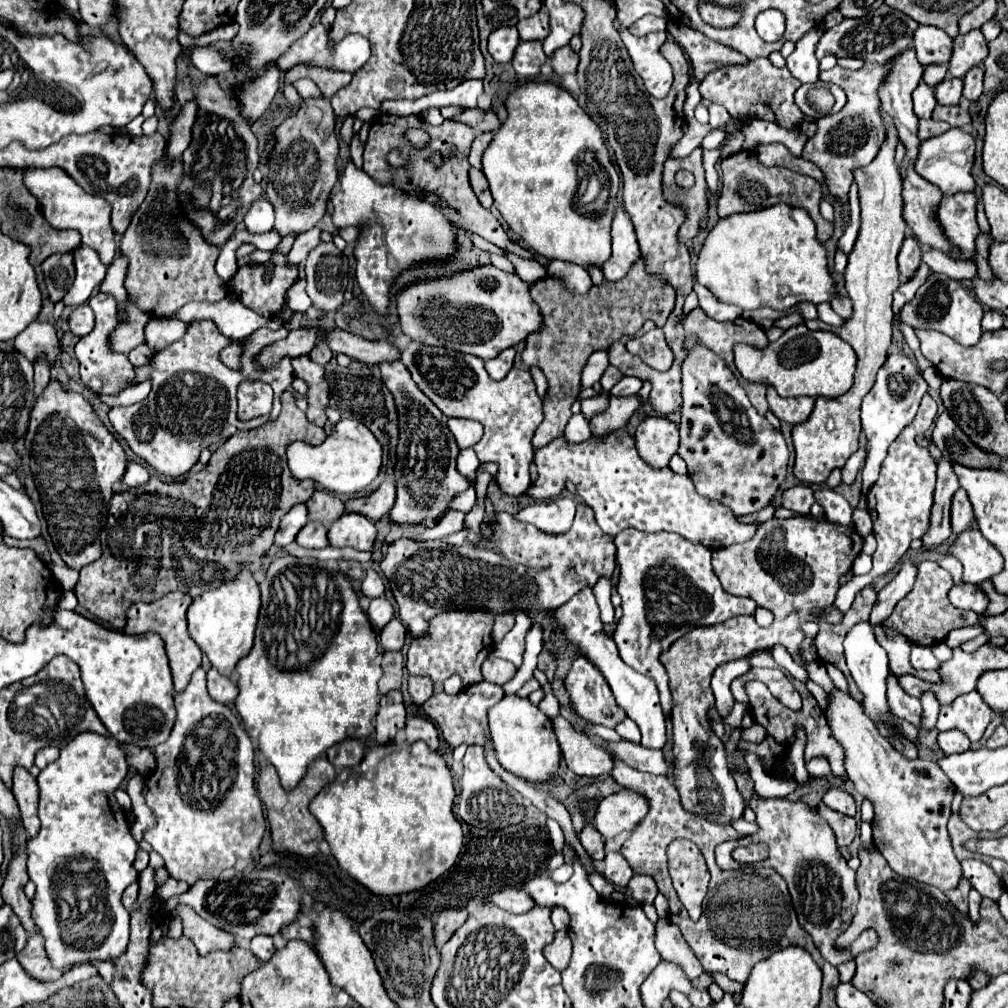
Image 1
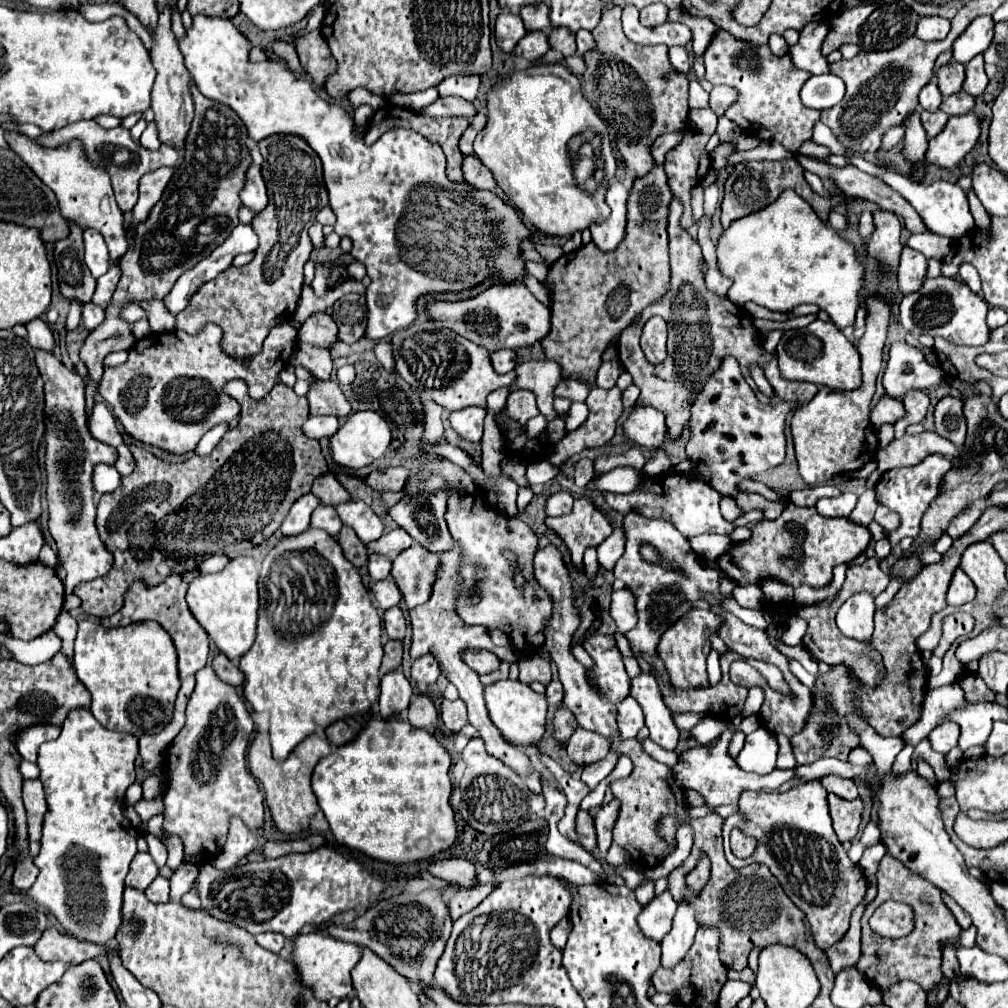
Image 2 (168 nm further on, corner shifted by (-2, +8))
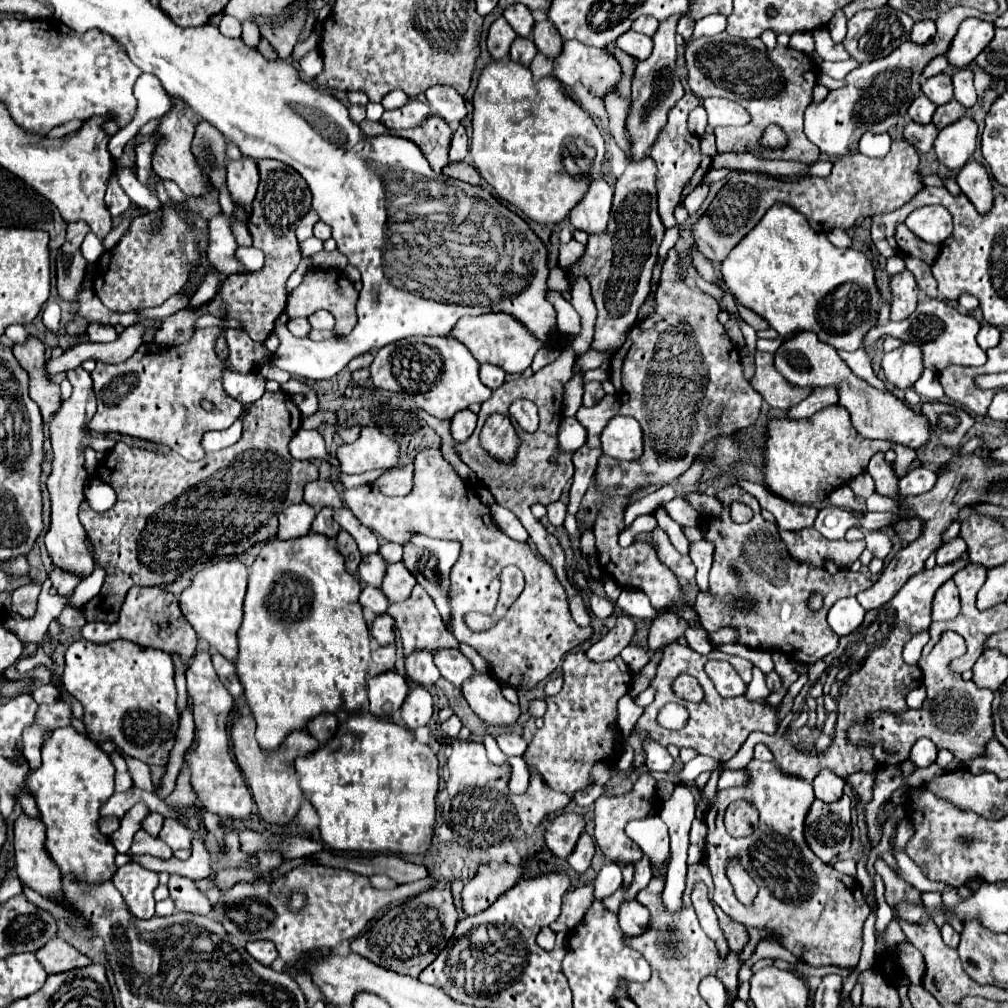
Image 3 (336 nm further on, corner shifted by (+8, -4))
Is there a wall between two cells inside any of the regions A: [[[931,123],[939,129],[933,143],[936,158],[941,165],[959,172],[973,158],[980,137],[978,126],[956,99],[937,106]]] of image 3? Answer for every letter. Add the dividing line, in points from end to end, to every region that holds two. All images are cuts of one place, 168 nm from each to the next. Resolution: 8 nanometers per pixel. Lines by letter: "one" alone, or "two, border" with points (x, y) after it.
A: two, border (967, 114), (953, 122), (939, 130)

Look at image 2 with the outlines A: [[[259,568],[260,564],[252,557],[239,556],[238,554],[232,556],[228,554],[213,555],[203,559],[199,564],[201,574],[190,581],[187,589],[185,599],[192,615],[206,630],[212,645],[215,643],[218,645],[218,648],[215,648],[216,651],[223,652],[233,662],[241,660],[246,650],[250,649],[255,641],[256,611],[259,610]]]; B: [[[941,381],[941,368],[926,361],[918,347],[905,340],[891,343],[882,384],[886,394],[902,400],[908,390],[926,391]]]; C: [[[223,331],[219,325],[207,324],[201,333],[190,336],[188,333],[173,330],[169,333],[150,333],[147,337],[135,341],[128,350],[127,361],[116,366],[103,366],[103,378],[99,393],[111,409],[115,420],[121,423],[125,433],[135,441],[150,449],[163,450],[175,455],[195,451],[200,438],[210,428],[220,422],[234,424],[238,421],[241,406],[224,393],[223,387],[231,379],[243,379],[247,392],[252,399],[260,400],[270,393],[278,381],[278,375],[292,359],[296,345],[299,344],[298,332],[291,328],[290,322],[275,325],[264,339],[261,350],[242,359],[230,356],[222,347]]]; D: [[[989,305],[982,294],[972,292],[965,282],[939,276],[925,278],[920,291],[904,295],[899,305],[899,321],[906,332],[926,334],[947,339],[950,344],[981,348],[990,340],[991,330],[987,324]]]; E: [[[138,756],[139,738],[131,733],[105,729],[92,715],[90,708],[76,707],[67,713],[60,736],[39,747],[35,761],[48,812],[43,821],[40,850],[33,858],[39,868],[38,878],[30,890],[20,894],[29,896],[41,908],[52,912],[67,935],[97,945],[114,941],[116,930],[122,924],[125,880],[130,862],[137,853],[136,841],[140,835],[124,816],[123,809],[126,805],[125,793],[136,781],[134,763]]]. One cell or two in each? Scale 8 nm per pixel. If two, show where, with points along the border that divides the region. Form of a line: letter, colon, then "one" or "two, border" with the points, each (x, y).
A: two, border (230, 556), (219, 570), (201, 574)
B: one
C: one
D: one
E: one

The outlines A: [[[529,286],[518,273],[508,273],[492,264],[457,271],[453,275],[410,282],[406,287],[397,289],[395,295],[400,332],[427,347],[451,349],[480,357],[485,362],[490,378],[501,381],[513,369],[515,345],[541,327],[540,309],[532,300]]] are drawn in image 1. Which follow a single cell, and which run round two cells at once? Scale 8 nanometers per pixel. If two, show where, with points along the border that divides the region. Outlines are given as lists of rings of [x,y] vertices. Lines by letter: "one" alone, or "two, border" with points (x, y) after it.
A: two, border (513, 348), (508, 346), (497, 355), (484, 361)

